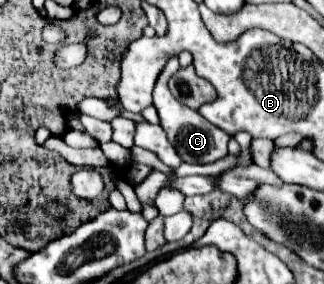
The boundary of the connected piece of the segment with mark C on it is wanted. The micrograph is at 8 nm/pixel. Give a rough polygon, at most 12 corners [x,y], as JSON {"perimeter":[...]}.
{"perimeter":[[172,56],[154,86],[154,108],[170,144],[190,164],[228,154],[230,136],[178,102],[168,78]]}

